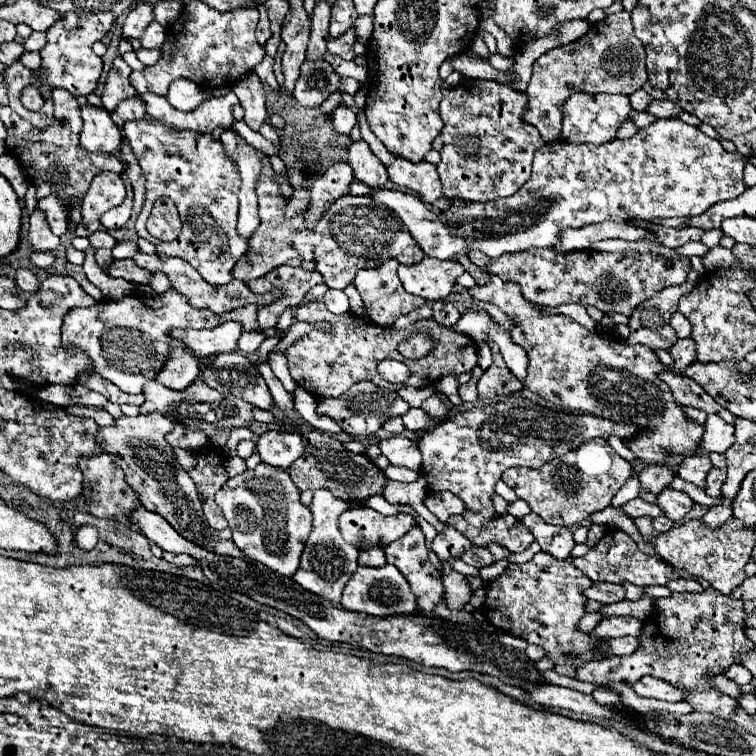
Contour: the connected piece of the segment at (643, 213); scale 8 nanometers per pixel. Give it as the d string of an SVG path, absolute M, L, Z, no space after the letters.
M668 118L656 120L654 124L638 130L632 138L612 140L602 146L566 144L562 140L544 144L534 154L534 168L530 180L510 198L454 204L446 212L436 214L416 194L410 192L372 188L368 196L398 214L398 218L404 222L406 230L414 236L426 256L450 260L464 248L480 250L490 258L498 258L506 252L520 252L528 248L554 248L554 244L558 244L558 236L566 228L582 228L604 220L652 222L656 218L700 216L716 202L732 200L742 194L742 190L746 188L742 182L744 164L746 160L742 156L726 152L718 140L712 140L696 126L688 126L678 118Z

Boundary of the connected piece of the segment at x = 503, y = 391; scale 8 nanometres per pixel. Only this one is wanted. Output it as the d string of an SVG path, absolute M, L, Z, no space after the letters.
M488 342L492 348L494 362L484 374L478 378L478 396L480 398L500 398L500 396L510 396L522 390L522 384L512 376L512 372L506 368L502 354L494 342Z

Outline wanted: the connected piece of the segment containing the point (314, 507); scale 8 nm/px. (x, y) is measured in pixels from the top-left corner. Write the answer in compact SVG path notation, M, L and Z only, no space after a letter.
M316 490L314 492L314 500L310 504L310 510L314 514L314 530L306 540L304 554L302 554L302 560L300 560L300 568L294 574L294 580L300 586L304 586L308 592L318 594L318 596L322 596L322 598L326 598L334 604L340 602L342 588L346 586L346 582L354 574L354 570L358 568L358 560L356 560L358 550L342 538L340 528L338 528L338 518L348 508L350 508L348 502L334 498L326 490Z

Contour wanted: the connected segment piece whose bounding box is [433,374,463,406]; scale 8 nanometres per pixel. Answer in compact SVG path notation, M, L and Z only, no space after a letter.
M448 374L442 377L436 382L436 384L434 382L433 386L437 390L442 391L444 394L446 394L446 396L454 406L463 404L463 401L458 394L459 382L457 377L455 377L454 375Z

